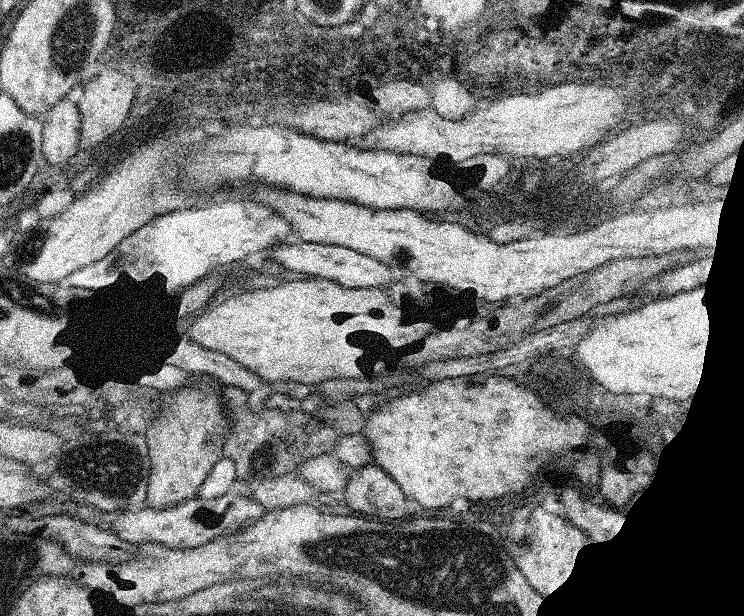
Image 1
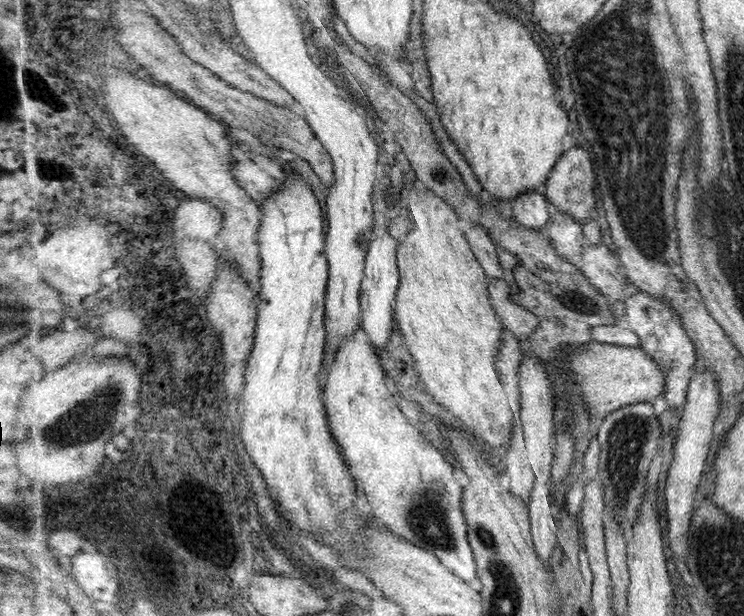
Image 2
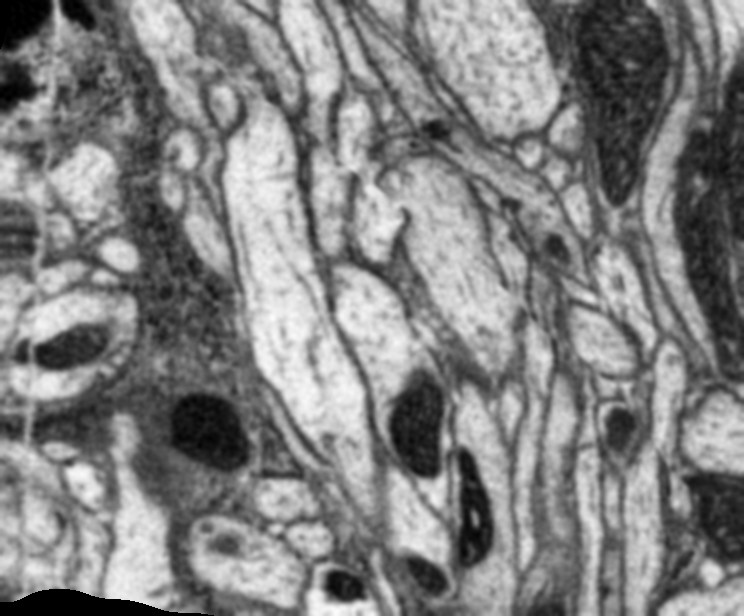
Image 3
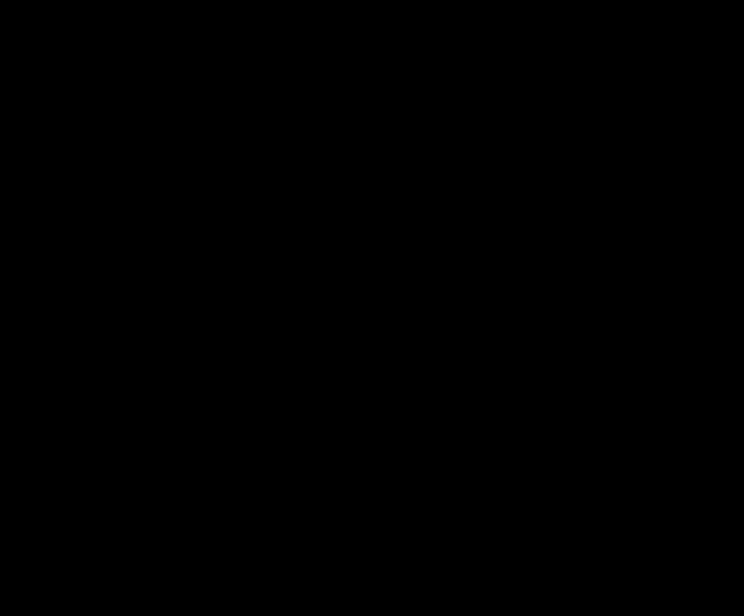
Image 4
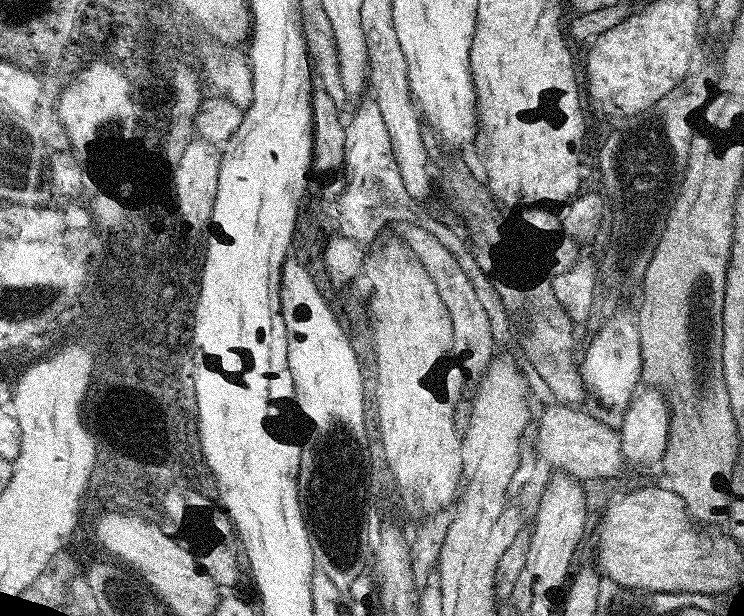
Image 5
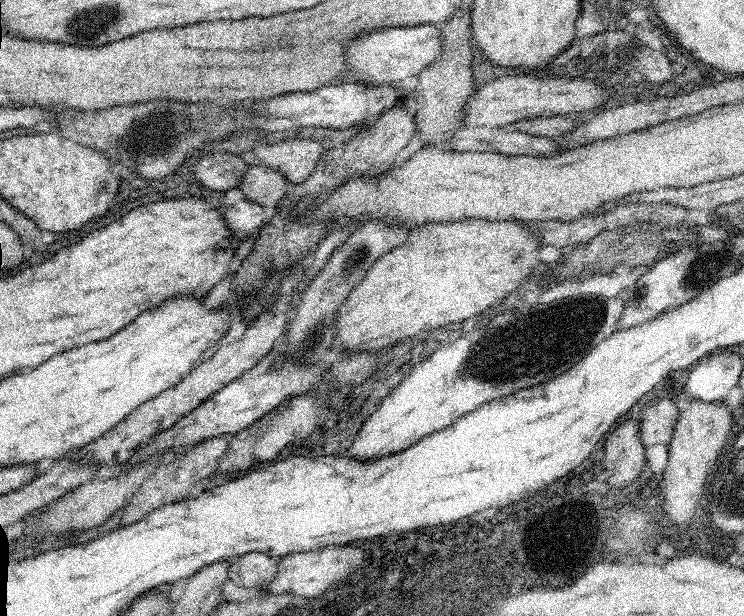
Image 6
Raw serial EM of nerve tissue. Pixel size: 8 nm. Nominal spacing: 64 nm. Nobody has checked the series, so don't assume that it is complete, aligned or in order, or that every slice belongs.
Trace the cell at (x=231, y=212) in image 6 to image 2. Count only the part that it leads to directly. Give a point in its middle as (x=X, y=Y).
(x=531, y=210)

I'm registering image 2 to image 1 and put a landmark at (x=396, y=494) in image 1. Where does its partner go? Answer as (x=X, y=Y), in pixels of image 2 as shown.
(x=562, y=168)

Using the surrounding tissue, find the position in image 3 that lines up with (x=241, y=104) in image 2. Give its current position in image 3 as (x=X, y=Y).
(x=221, y=5)

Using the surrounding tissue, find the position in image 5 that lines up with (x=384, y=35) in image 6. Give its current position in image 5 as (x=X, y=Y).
(x=672, y=413)

